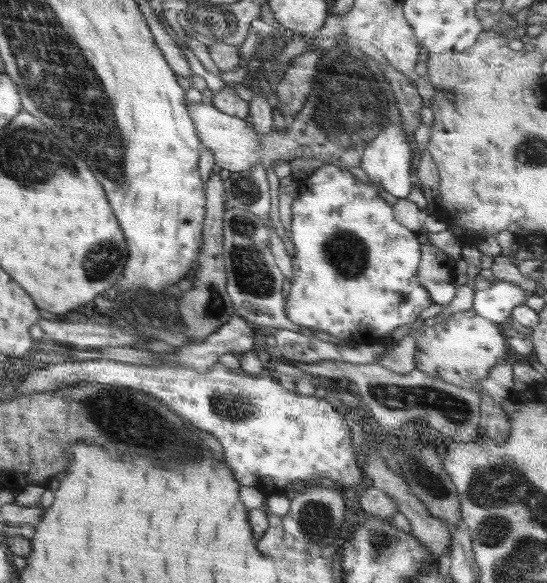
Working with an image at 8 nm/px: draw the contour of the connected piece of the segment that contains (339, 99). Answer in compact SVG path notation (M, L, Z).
M344 42L336 45L334 49L326 50L323 57L318 61L316 77L310 89L308 89L305 107L295 116L291 117L291 124L288 129L270 130L268 135L256 135L256 129L244 119L224 114L211 104L191 103L190 115L197 126L198 135L201 136L201 144L204 151L211 150L215 164L220 168L226 168L230 172L240 172L252 165L262 165L267 171L275 167L276 162L282 160L291 162L295 158L310 157L320 158L326 164L356 171L361 164L361 156L364 149L382 130L388 125L401 125L402 117L394 99L394 93L380 69L380 63L376 62L369 55L364 54L357 46L348 47Z

